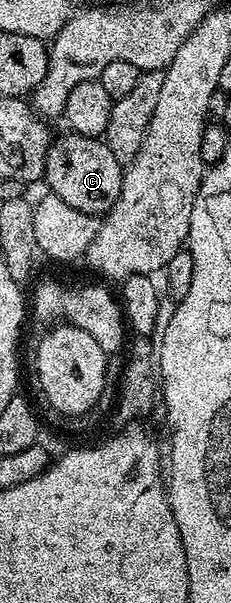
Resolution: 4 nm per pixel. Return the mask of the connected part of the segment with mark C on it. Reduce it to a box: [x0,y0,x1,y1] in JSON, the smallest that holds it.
[43,132,125,216]

